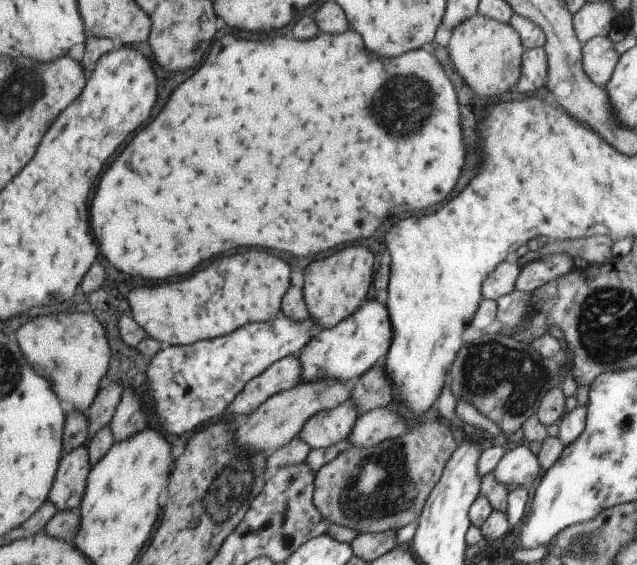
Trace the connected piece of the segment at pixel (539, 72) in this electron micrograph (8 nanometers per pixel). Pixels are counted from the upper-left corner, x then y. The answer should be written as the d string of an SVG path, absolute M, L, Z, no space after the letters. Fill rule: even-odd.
M542 48L527 49L523 57L520 85L516 85L516 91L521 95L530 95L546 83L546 57Z

